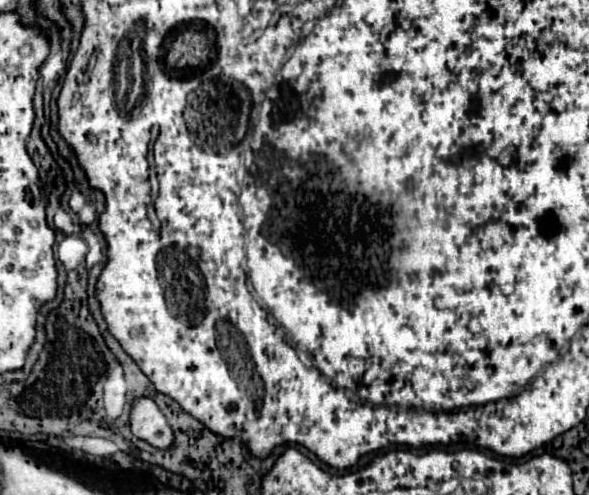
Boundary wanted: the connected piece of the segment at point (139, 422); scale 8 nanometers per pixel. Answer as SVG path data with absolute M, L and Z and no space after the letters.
M138 398L130 408L130 428L132 434L156 448L168 448L172 444L172 428L166 416L158 410L152 398Z

